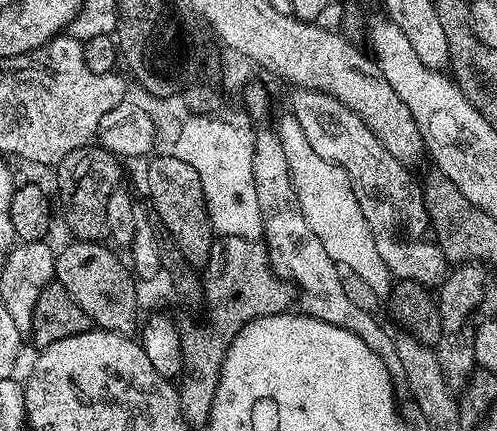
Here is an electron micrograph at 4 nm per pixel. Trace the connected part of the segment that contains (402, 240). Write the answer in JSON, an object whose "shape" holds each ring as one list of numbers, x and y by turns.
{"shape":[[304,88,298,89,296,93,298,94,294,96,291,107,293,118,299,120,299,128,303,128,311,148,315,148,315,152,319,152,323,160,347,172,347,176,353,182,355,200,359,200,359,208,373,233,375,248,379,248,379,256,383,256,383,264,387,264,390,274,397,280,415,280,424,286,436,287,447,274,445,253,441,251,433,236,425,207,425,196,418,179,416,182,409,175,410,167,406,163,395,160,395,156,391,156,391,152,387,152,383,144,379,144,375,132,371,132,371,128,363,124,361,117,351,112,347,104,335,100,335,96,324,94,321,90]]}

